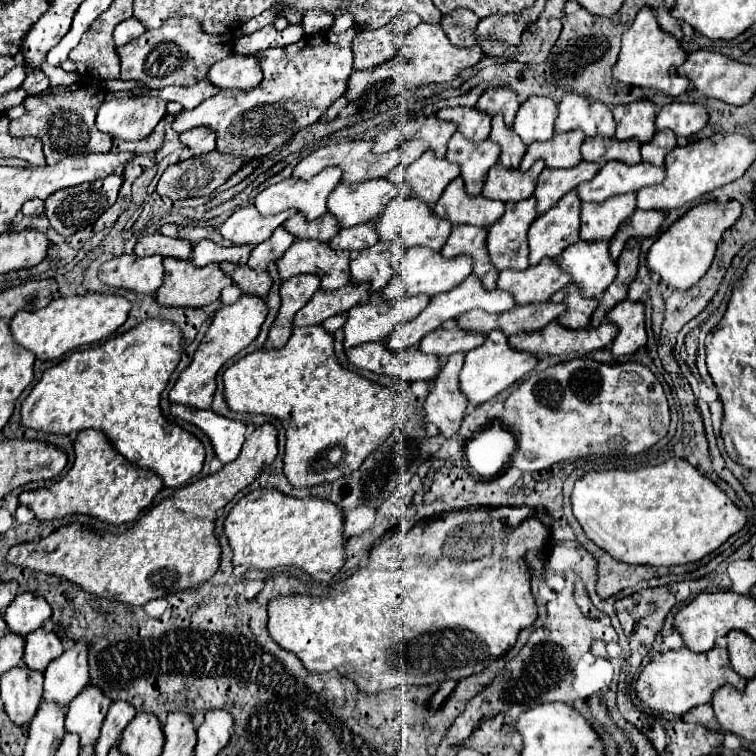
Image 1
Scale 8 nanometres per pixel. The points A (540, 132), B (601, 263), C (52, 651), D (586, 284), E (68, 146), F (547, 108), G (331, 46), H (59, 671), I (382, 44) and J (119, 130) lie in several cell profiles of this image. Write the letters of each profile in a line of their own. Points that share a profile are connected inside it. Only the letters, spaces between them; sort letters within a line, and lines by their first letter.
A F
B D
C
E
G
H
I
J

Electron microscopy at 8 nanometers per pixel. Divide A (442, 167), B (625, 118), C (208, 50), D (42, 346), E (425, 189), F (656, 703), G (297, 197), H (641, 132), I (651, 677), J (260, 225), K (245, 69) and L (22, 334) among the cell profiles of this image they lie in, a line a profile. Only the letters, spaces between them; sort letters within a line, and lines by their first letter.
A E
B H
C
D L
F I
G
J
K

